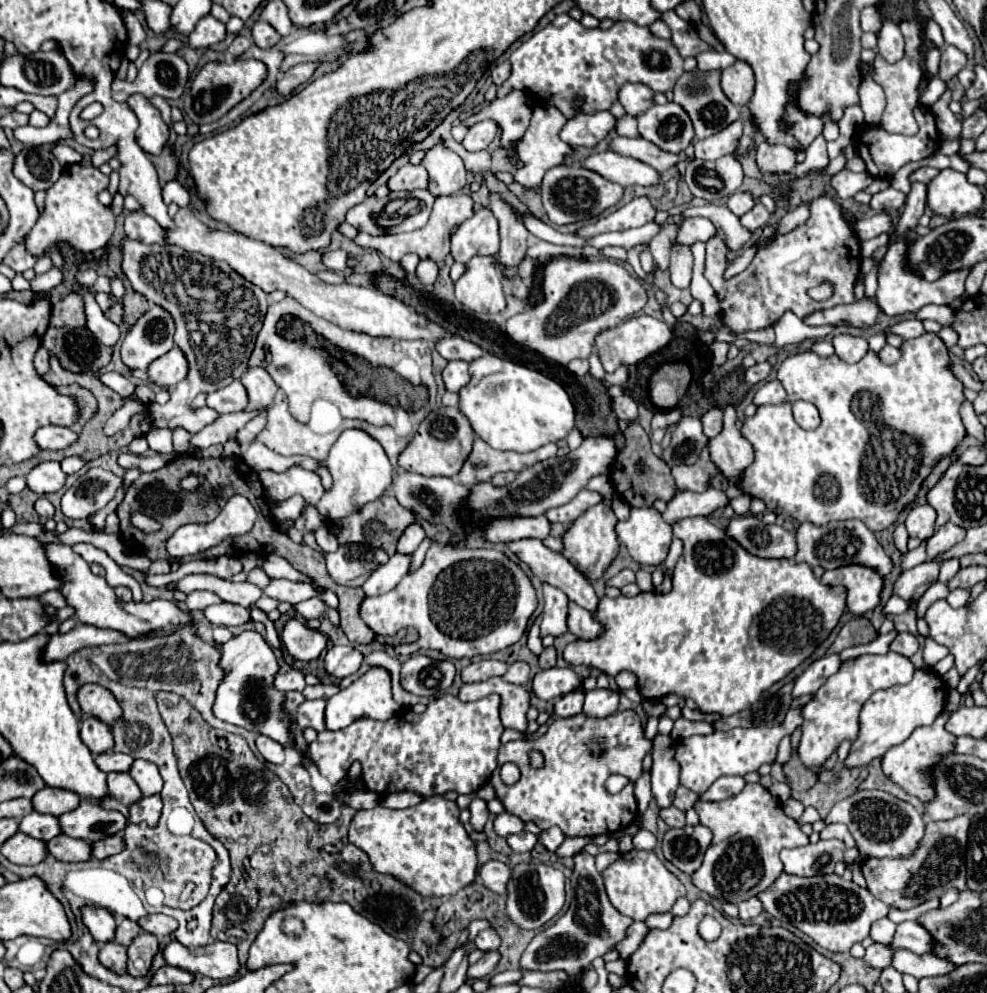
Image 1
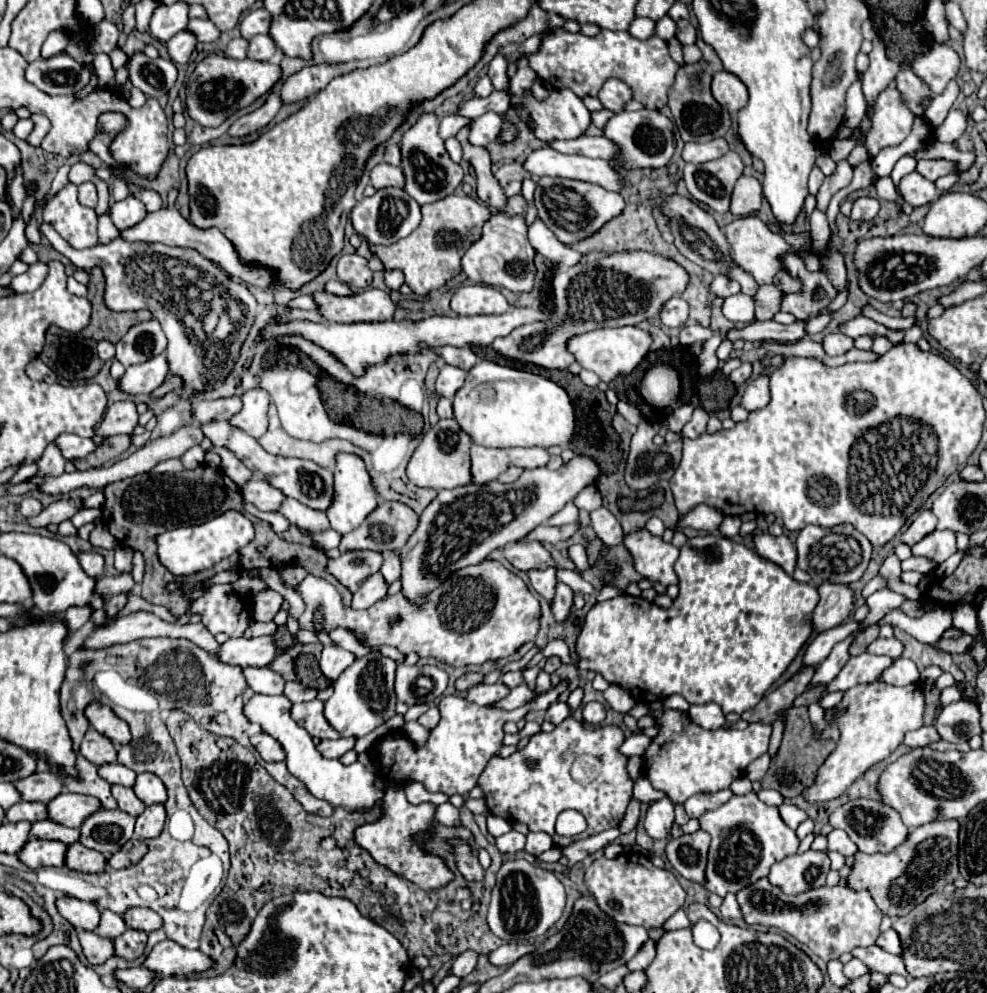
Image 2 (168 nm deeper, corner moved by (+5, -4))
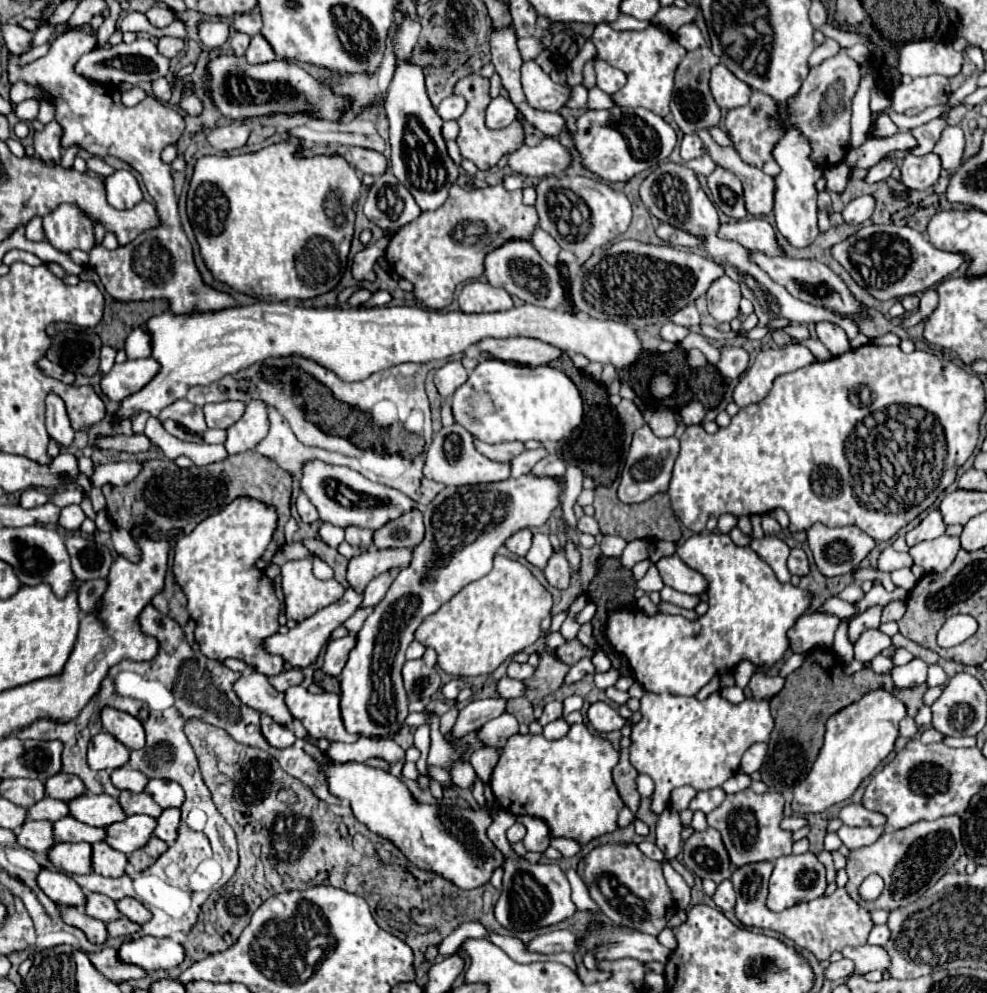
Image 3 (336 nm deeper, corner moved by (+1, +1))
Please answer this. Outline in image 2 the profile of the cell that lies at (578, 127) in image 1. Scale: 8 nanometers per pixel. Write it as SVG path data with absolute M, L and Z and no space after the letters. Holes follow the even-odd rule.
M554 90L544 102L528 94L524 104L536 124L534 134L546 142L578 138L592 124L592 112L570 90Z

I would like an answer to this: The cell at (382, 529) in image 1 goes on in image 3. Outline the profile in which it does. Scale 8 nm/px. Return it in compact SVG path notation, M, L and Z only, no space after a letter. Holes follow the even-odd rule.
M418 509L402 515L400 519L394 519L386 523L382 529L374 533L374 545L378 549L388 547L416 547L422 543L424 535L424 523L422 513Z

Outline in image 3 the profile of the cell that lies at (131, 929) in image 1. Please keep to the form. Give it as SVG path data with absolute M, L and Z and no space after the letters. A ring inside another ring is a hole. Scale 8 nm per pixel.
M88 893L86 895L86 903L84 903L84 911L94 917L94 919L100 919L104 923L110 923L112 919L118 919L120 913L116 909L116 903L102 895L102 893Z

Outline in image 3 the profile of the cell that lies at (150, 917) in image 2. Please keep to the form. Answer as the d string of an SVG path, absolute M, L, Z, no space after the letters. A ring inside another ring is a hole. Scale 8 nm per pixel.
M126 897L126 899L116 901L116 907L118 907L118 911L120 911L124 917L128 917L130 921L134 921L134 923L138 923L138 925L146 923L146 921L152 917L152 913L150 913L142 903L138 903L138 901L132 899L132 897Z

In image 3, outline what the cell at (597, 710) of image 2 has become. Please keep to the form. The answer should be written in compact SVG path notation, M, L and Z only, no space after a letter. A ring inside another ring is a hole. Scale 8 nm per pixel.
M598 701L598 703L592 703L590 709L588 709L588 719L592 723L592 727L600 733L610 733L610 731L616 731L616 729L622 729L622 725L626 725L626 719L623 719L618 715L616 709L612 709L610 705Z

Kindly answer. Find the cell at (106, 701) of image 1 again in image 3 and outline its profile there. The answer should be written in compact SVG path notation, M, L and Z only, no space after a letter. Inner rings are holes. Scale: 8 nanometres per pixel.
M104 707L102 709L102 725L110 735L114 735L128 749L142 749L146 745L144 727L130 713L124 713L124 711L118 711L112 707Z

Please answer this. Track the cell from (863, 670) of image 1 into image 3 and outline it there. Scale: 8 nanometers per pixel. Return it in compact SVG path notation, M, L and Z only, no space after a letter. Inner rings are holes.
M914 659L904 667L894 667L892 679L898 689L910 689L926 683L926 669L928 665L922 659Z

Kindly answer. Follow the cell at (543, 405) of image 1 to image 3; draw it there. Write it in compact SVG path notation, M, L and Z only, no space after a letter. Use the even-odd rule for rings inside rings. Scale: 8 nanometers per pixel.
M484 359L470 373L468 381L452 395L452 413L458 425L490 445L528 439L556 443L568 440L582 423L584 405L578 387L560 369L550 365L526 367L500 359Z

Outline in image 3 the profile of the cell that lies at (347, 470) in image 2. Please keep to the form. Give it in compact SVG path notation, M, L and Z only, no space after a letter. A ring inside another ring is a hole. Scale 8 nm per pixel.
M348 527L346 529L346 541L358 551L368 551L372 545L372 531L360 529L360 527Z

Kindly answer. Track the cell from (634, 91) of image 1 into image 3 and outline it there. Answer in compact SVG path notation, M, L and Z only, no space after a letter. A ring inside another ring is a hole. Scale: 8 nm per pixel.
M594 57L594 67L596 67L596 79L598 79L598 87L602 91L606 91L608 95L616 93L618 89L624 87L626 83L626 75L622 71L618 71L616 67L610 67L606 61Z

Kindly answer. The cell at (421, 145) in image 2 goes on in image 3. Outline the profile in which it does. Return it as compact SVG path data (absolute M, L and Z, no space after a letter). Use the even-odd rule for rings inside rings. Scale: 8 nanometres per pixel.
M406 15L392 35L396 71L384 99L384 111L390 119L390 171L410 191L422 211L434 211L444 205L448 189L458 179L458 167L448 157L446 143L440 133L442 119L436 115L436 109L426 95L422 67L412 63L412 51L418 43L420 29L420 21Z

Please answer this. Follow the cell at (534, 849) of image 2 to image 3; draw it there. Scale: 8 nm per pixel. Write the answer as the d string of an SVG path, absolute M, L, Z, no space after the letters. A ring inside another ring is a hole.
M520 815L518 817L520 823L526 825L528 833L524 837L524 847L526 851L538 851L538 853L544 853L550 845L550 833L548 833L548 827L542 819L534 819L532 815Z

